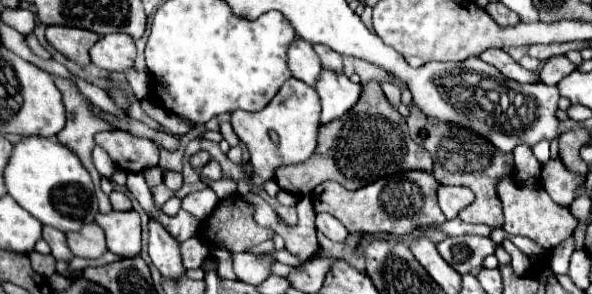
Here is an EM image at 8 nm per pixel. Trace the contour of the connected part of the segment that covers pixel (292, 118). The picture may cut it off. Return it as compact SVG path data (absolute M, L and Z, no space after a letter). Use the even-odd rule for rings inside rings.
M290 77L280 87L276 97L262 111L258 113L234 111L230 117L230 123L238 139L250 151L250 161L254 165L252 181L254 185L262 187L264 181L274 177L274 171L278 167L290 165L290 163L302 163L314 153L318 125L320 125L320 99L310 85ZM270 133L278 135L278 143L272 143Z

